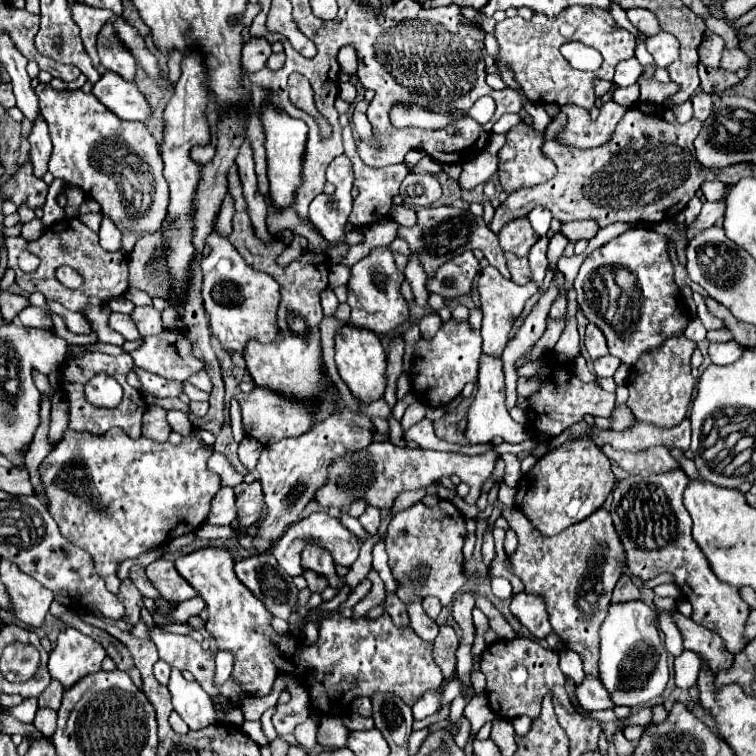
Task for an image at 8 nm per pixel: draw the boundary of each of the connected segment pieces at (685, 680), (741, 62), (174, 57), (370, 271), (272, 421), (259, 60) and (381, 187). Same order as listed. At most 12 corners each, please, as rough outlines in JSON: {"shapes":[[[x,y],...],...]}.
{"shapes":[[[693,651],[675,659],[675,683],[681,689],[695,685],[701,659]],[[739,47],[723,49],[721,67],[747,69],[749,57]],[[169,53],[169,81],[181,75],[181,53]],[[387,247],[351,267],[351,325],[389,335],[411,319]],[[257,387],[239,393],[245,433],[263,445],[299,437],[313,405]],[[251,37],[241,59],[245,73],[263,69],[271,43]],[[343,127],[353,159],[355,197],[349,223],[367,227],[389,217],[409,169],[361,163],[351,127]]]}

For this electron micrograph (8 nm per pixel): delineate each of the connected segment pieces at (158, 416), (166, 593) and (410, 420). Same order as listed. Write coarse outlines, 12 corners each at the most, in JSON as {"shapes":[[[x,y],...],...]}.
{"shapes":[[[149,407],[143,415],[143,435],[167,441],[173,431],[167,409]],[[173,561],[147,567],[159,595],[169,603],[187,601],[197,591],[177,573]],[[415,401],[407,407],[400,422],[406,431],[421,421],[427,405]]]}

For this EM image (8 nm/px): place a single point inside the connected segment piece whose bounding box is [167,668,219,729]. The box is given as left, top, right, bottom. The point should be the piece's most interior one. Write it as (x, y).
(191, 702)

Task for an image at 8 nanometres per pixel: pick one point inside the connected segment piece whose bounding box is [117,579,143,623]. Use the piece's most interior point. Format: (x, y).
(128, 593)

